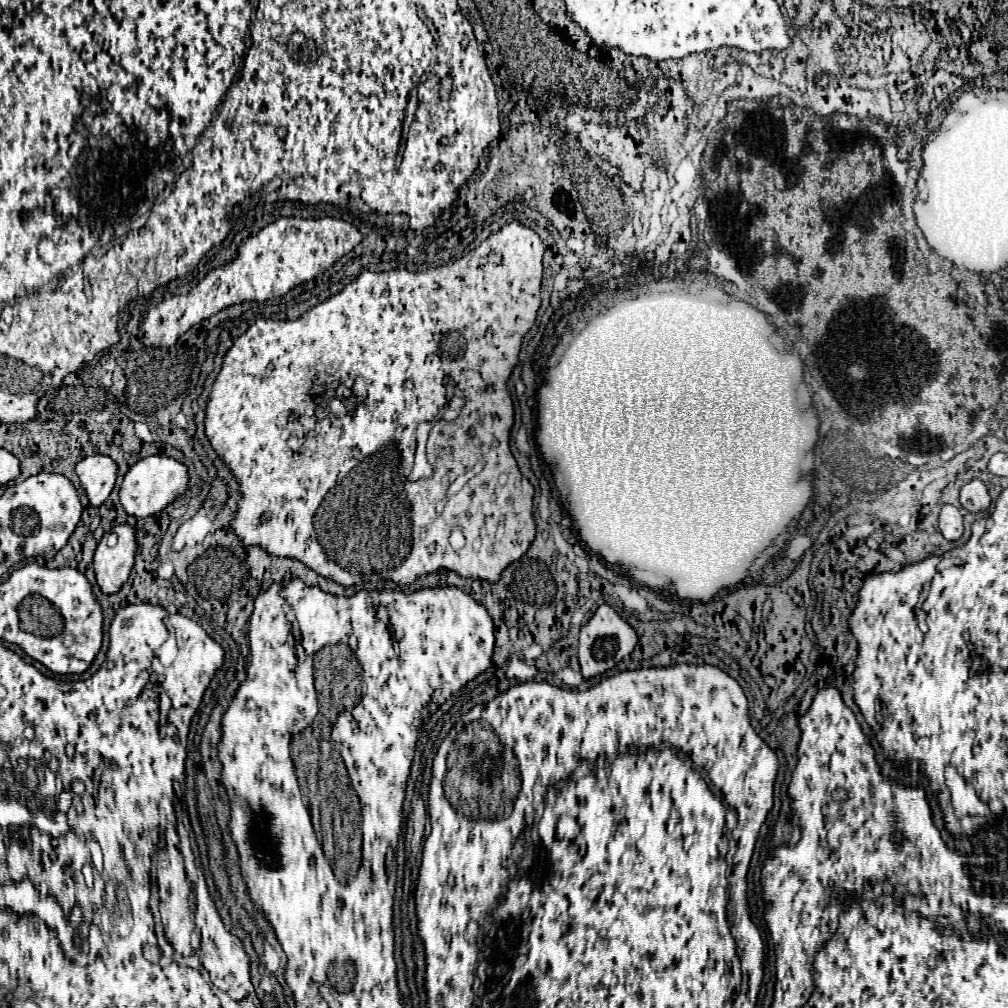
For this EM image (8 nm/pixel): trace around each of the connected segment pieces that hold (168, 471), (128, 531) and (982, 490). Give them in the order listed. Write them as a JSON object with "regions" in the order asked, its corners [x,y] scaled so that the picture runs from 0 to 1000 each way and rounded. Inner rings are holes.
{"regions":[[[[148,452],[138,456],[138,462],[130,462],[128,468],[122,474],[120,486],[118,486],[118,496],[120,502],[124,504],[124,508],[128,512],[134,514],[142,514],[142,512],[150,512],[160,508],[174,492],[182,490],[186,484],[186,464],[166,452]]],[[[120,520],[120,522],[114,522],[108,530],[104,530],[94,546],[94,552],[92,552],[92,565],[94,565],[94,573],[96,573],[96,579],[100,583],[102,589],[114,589],[118,587],[118,583],[126,577],[128,573],[128,567],[132,563],[132,552],[134,552],[134,528],[130,522],[126,520]],[[108,530],[114,530],[116,532],[116,538],[112,542],[108,542],[106,534]]],[[[965,474],[963,478],[959,478],[955,484],[953,484],[953,492],[951,492],[951,498],[957,506],[961,508],[971,508],[971,506],[977,506],[981,504],[983,500],[983,494],[979,490],[979,484],[973,476]]]]}

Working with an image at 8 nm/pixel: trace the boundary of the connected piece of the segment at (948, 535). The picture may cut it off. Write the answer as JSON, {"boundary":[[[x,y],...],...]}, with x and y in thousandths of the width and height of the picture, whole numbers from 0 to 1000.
{"boundary":[[[938,500],[934,504],[934,508],[932,508],[932,526],[938,532],[938,536],[949,536],[955,530],[955,512],[947,502]]]}

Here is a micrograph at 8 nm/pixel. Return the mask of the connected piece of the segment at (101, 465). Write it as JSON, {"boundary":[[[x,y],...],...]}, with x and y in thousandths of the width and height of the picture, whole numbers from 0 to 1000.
{"boundary":[[[102,450],[82,454],[74,464],[92,504],[98,504],[110,490],[116,474],[116,460]]]}

